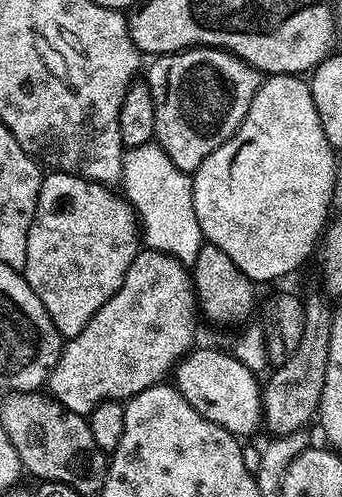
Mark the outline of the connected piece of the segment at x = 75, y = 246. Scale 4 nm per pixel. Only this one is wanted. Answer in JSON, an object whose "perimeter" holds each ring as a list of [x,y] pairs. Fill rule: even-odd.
{"perimeter":[[[48,171],[41,182],[33,226],[29,226],[25,266],[21,271],[37,298],[41,298],[45,310],[49,310],[53,326],[57,326],[65,338],[81,334],[89,318],[93,318],[93,314],[97,314],[97,310],[121,290],[125,270],[129,270],[133,258],[141,250],[141,229],[135,209],[122,195],[114,196],[111,192],[114,191],[110,187],[68,172]]]}

